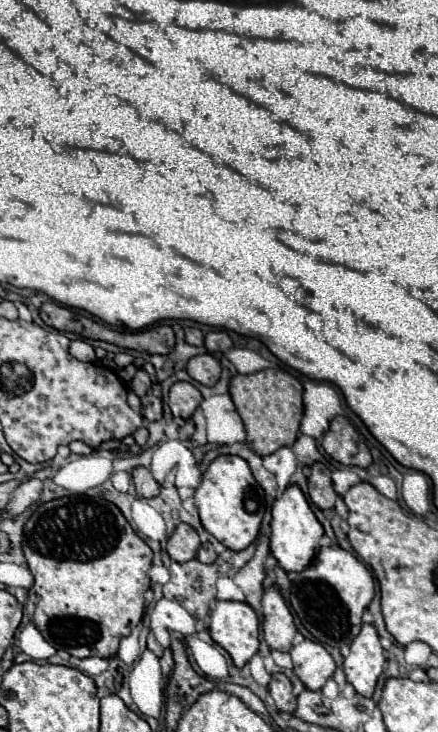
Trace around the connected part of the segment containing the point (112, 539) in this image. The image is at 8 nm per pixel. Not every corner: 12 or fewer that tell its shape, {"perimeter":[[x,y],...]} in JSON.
{"perimeter":[[102,497],[24,525],[42,637],[114,657],[152,549]]}

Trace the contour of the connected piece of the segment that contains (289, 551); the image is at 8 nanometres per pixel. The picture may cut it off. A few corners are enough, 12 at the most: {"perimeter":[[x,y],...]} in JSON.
{"perimeter":[[302,489],[272,505],[270,553],[284,571],[310,565],[324,535]]}

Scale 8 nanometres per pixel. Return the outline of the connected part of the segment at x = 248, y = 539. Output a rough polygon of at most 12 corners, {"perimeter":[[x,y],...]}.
{"perimeter":[[216,457],[194,503],[204,529],[242,551],[264,493],[242,457]]}

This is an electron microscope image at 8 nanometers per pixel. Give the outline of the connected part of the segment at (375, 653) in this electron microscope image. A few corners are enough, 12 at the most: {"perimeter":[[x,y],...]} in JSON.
{"perimeter":[[364,623],[344,659],[348,683],[370,697],[386,657]]}

